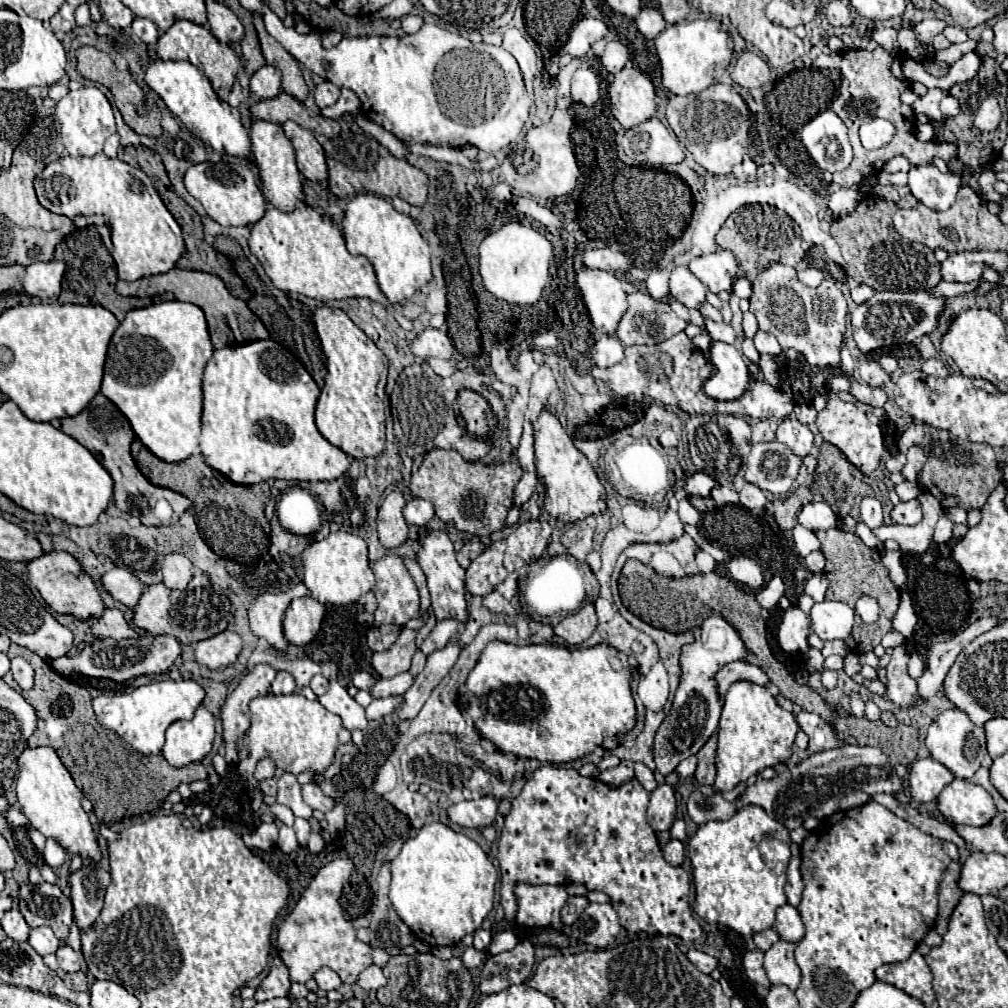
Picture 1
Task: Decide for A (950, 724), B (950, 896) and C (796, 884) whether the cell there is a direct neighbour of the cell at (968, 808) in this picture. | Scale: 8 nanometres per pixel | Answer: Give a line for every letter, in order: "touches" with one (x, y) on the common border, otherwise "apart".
A: touches (962, 778)
B: apart
C: apart

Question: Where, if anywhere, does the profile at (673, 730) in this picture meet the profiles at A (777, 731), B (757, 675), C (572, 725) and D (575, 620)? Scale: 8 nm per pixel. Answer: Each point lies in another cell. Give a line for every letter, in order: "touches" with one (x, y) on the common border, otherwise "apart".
A: touches (719, 715)
B: touches (717, 673)
C: apart
D: apart

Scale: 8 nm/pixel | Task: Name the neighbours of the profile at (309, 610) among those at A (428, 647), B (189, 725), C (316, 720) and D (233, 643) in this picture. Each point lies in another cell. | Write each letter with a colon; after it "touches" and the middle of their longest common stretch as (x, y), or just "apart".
A: apart
B: apart
C: apart
D: apart

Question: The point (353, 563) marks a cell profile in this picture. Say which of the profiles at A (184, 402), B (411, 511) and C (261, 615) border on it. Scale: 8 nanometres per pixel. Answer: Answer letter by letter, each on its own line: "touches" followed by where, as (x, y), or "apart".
A: apart
B: apart
C: touches (307, 587)

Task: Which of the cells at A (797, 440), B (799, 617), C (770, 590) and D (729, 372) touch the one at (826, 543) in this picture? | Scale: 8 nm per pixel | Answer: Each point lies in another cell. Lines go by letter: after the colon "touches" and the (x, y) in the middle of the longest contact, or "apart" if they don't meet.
A: apart
B: apart
C: apart
D: apart

